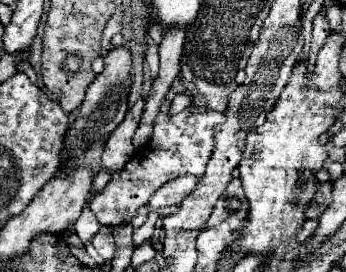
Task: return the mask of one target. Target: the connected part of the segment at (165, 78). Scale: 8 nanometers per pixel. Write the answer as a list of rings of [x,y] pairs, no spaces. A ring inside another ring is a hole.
[[[168,30],[168,34],[162,36],[162,44],[158,48],[160,52],[160,72],[146,96],[144,114],[140,120],[140,126],[134,134],[134,146],[144,148],[150,142],[154,120],[160,112],[160,106],[164,102],[166,92],[170,90],[170,84],[180,74],[180,56],[182,56],[182,44],[184,44],[184,30]]]

